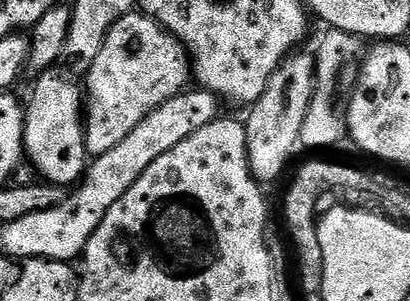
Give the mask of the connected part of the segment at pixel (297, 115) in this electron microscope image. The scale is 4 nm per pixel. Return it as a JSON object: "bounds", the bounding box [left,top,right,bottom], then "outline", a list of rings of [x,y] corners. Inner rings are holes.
{"bounds":[247,51,316,181],"outline":[[[296,51],[277,67],[277,71],[267,80],[261,99],[250,106],[247,126],[247,158],[251,163],[251,173],[256,181],[275,181],[287,169],[295,149],[300,148],[301,129],[315,89],[316,54]]]}

